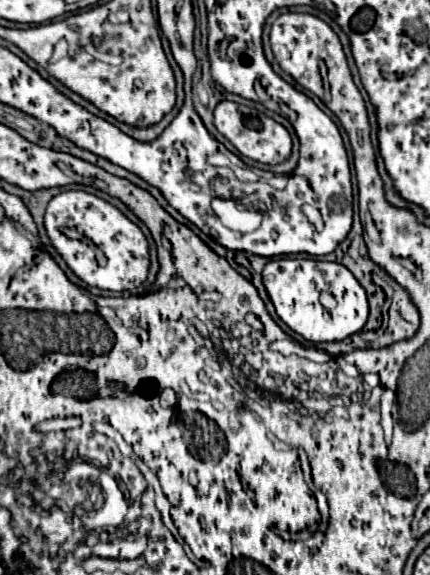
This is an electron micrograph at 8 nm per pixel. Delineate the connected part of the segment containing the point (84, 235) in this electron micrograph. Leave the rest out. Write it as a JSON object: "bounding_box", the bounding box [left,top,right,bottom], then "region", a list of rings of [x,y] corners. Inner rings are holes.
{"bounding_box":[44,190,150,292],"region":[[[82,190],[60,192],[46,208],[44,226],[68,268],[88,286],[124,292],[138,288],[146,280],[150,266],[148,242],[142,230],[106,200]]]}

